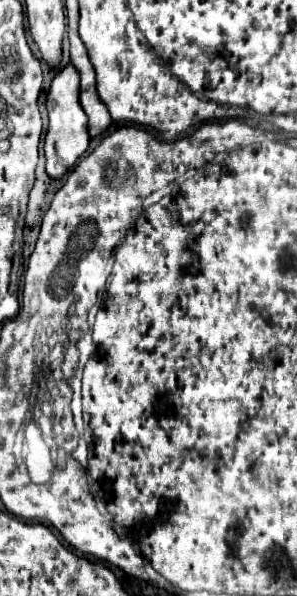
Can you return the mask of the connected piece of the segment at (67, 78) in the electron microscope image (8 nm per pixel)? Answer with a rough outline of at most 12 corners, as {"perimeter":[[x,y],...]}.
{"perimeter":[[61,67],[47,93],[47,173],[67,173],[89,147],[79,71]]}

